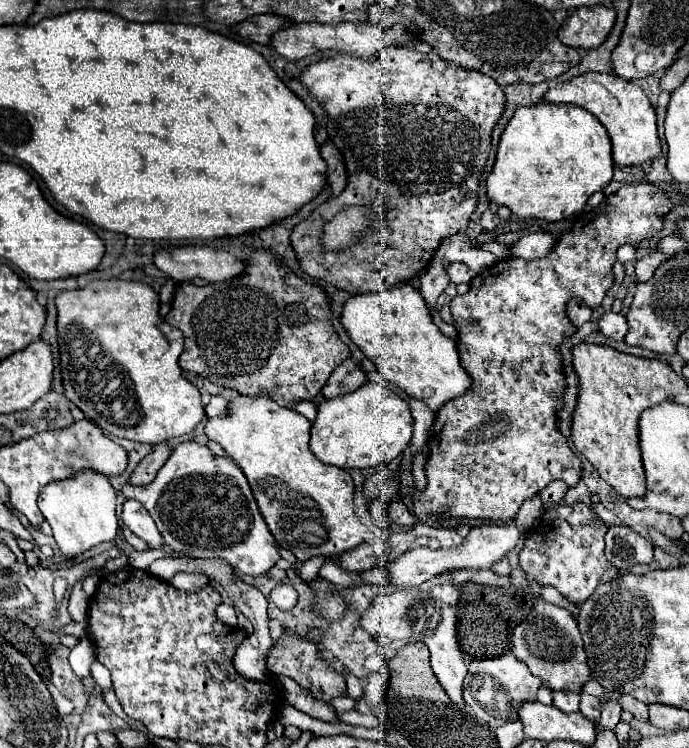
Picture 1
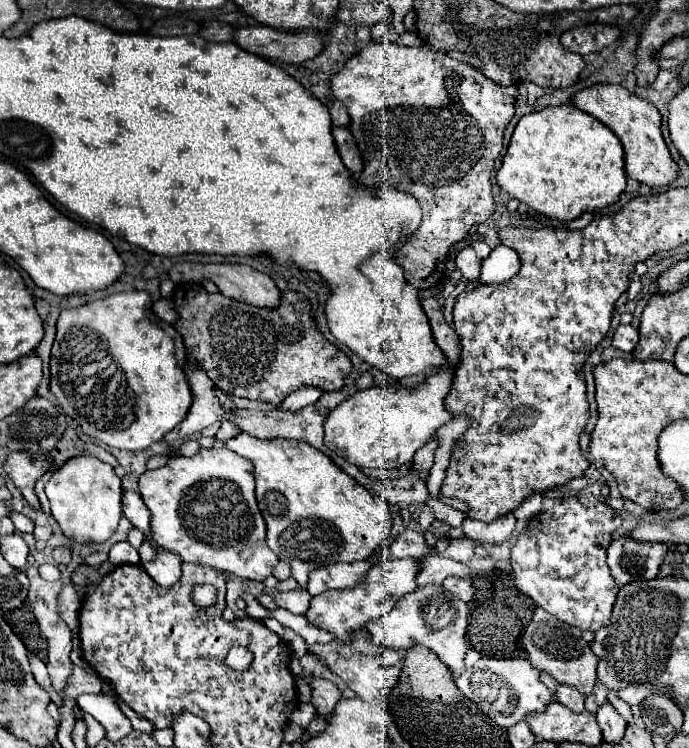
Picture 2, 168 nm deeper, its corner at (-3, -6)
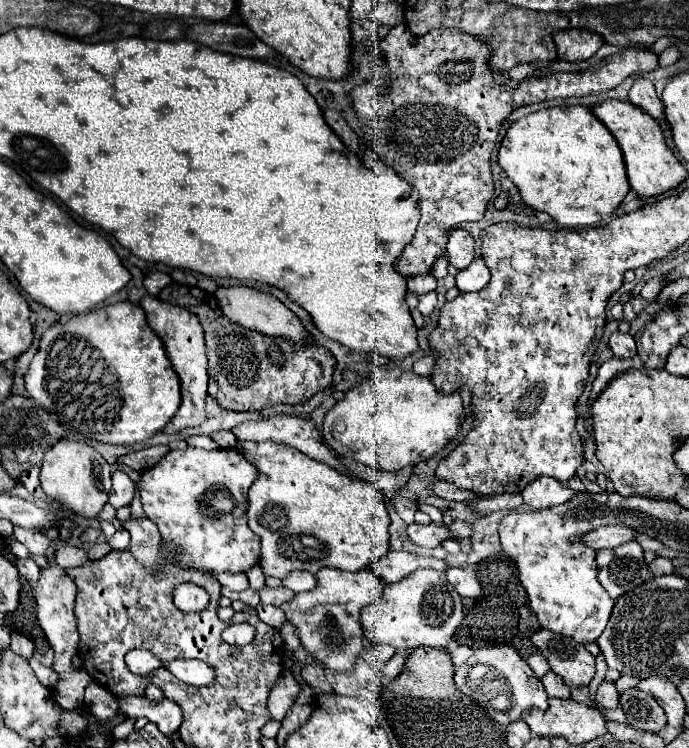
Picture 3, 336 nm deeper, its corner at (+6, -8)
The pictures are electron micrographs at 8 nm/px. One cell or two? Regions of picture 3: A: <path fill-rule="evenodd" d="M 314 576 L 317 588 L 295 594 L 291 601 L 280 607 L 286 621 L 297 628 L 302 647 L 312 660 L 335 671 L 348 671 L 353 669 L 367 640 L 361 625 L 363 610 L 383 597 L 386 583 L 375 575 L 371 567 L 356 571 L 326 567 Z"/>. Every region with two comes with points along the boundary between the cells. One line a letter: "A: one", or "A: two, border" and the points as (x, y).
A: one

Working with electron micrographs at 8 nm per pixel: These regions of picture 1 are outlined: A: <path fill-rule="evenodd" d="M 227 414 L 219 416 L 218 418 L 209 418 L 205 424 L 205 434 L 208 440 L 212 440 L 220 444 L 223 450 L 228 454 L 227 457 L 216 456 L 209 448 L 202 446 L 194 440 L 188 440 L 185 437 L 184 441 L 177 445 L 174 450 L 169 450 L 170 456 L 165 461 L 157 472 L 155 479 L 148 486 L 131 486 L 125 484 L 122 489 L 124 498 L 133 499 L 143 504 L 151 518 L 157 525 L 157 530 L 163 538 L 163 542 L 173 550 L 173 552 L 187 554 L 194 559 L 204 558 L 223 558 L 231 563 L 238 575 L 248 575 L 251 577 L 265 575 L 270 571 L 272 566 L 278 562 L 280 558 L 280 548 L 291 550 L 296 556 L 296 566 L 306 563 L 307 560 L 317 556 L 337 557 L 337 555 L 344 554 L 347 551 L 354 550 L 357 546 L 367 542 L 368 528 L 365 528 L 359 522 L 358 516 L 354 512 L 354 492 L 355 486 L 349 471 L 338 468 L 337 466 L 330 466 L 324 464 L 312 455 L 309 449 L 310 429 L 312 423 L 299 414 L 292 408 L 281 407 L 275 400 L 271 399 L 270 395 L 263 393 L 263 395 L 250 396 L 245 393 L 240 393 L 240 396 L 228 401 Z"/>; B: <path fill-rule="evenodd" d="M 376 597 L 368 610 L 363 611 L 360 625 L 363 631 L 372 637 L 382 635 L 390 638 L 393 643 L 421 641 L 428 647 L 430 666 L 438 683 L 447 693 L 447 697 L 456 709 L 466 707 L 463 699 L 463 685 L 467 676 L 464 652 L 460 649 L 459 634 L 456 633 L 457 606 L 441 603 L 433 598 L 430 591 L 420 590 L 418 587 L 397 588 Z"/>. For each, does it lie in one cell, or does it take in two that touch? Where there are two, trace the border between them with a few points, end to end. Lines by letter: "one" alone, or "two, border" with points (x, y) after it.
A: two, border (227, 456), (248, 481), (264, 522), (280, 547)
B: one

